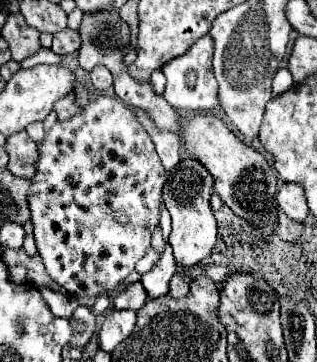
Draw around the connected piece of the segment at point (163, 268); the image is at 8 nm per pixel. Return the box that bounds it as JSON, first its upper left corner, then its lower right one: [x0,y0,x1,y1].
[141,245,177,299]

